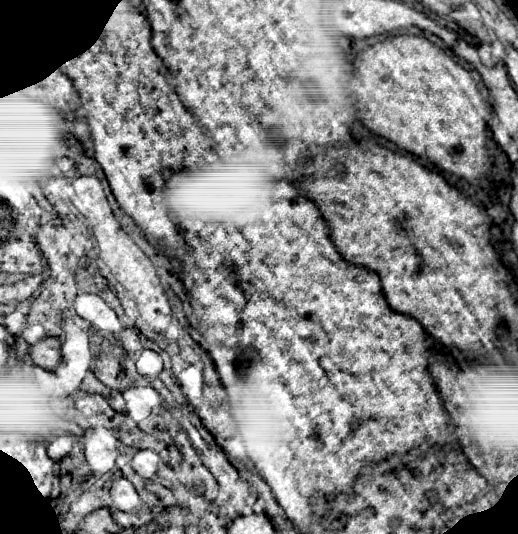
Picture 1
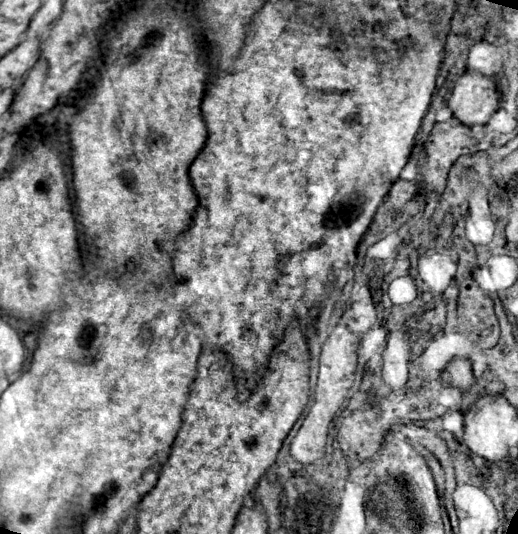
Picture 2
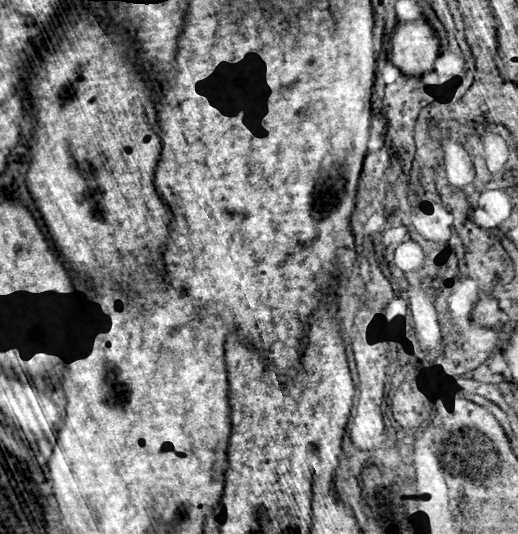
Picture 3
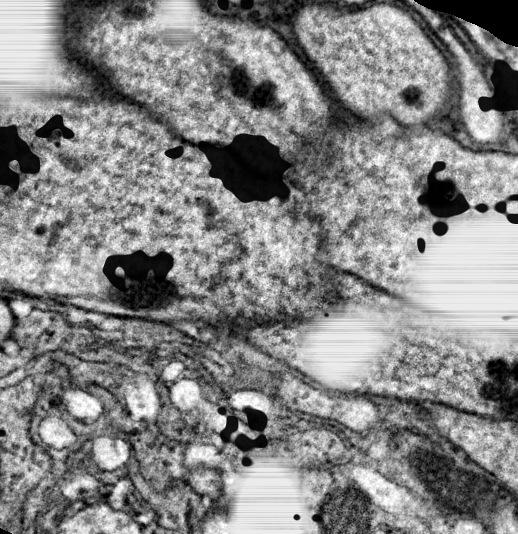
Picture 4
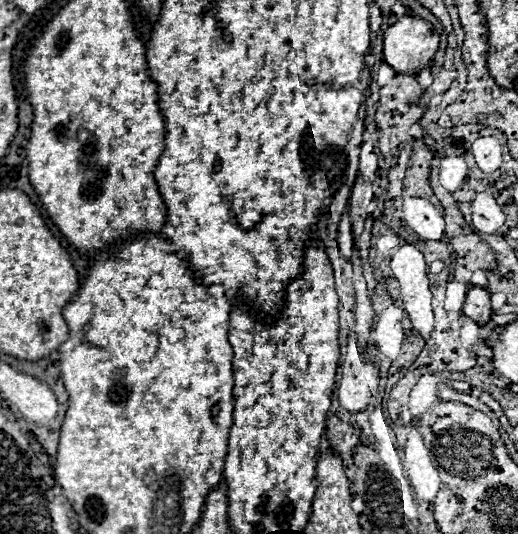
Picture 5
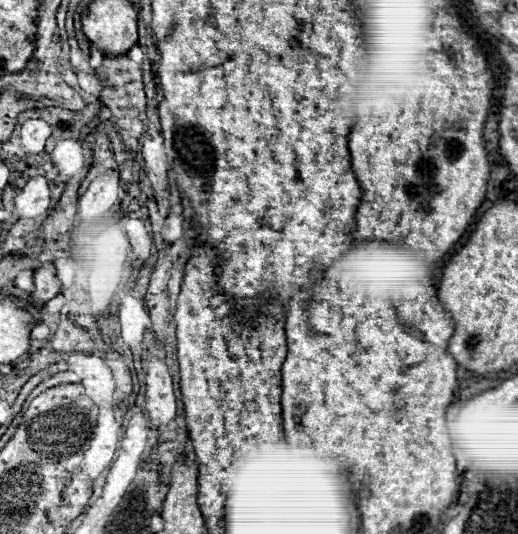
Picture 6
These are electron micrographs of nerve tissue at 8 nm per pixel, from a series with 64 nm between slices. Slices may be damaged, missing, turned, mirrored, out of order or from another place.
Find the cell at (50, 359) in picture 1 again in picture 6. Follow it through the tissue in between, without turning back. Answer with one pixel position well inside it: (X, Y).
(47, 285)

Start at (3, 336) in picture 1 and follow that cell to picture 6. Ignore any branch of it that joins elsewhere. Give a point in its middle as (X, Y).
(2, 333)

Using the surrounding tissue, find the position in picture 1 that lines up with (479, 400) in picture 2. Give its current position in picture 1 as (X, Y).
(16, 356)

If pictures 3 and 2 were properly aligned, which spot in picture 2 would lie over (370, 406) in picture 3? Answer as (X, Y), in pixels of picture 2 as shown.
(318, 420)

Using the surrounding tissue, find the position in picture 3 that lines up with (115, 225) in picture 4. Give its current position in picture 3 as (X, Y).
(277, 131)

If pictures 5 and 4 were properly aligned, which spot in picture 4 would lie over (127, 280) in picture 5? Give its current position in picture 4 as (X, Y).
(333, 159)

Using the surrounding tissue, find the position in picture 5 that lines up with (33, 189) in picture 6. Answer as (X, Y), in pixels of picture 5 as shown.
(487, 206)

